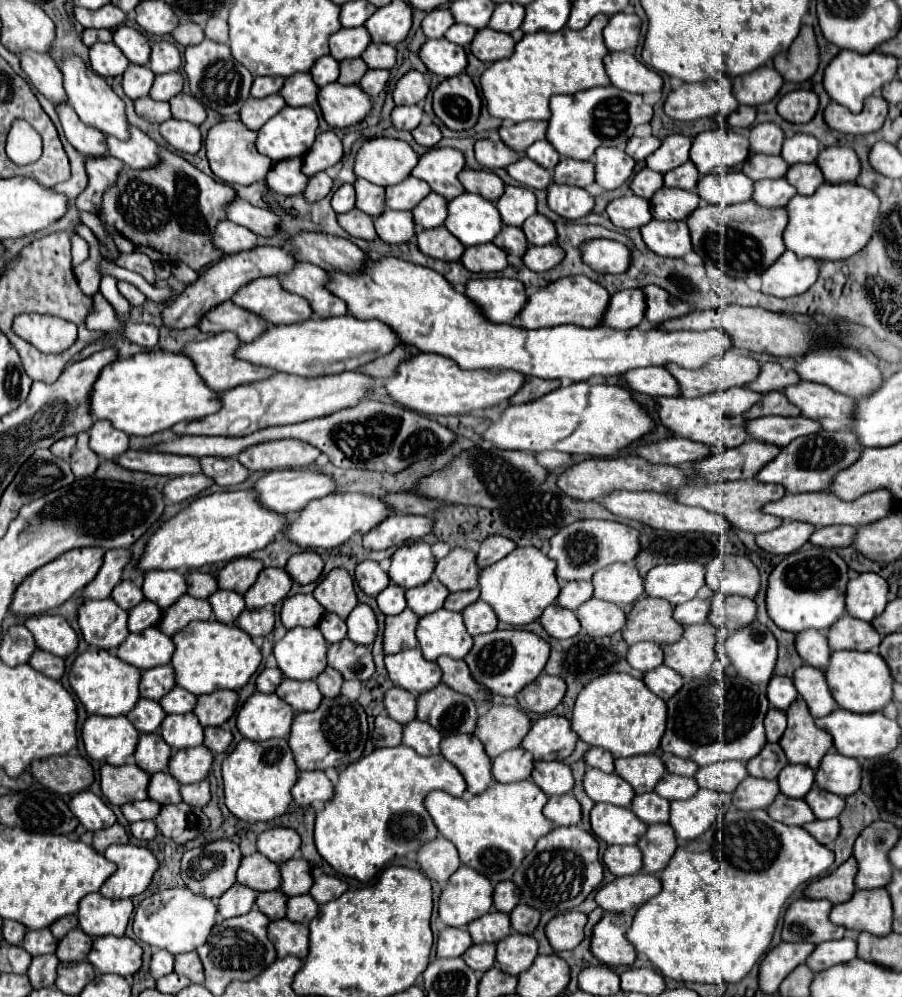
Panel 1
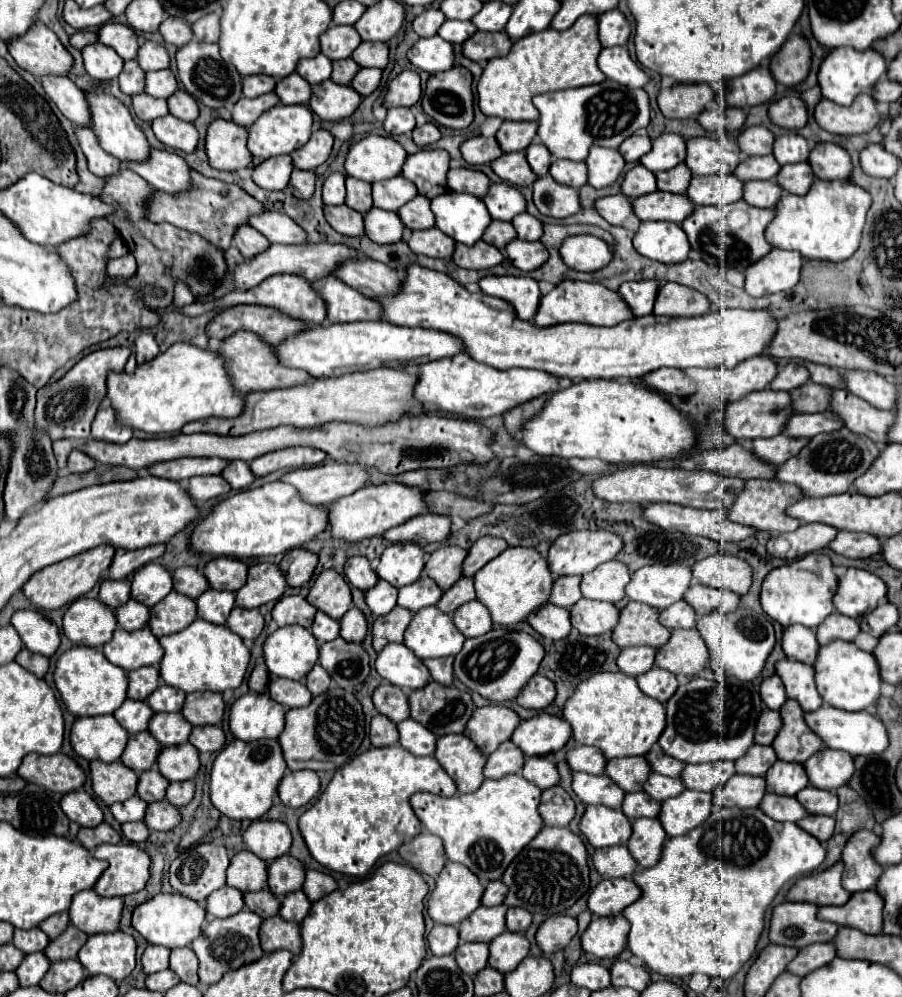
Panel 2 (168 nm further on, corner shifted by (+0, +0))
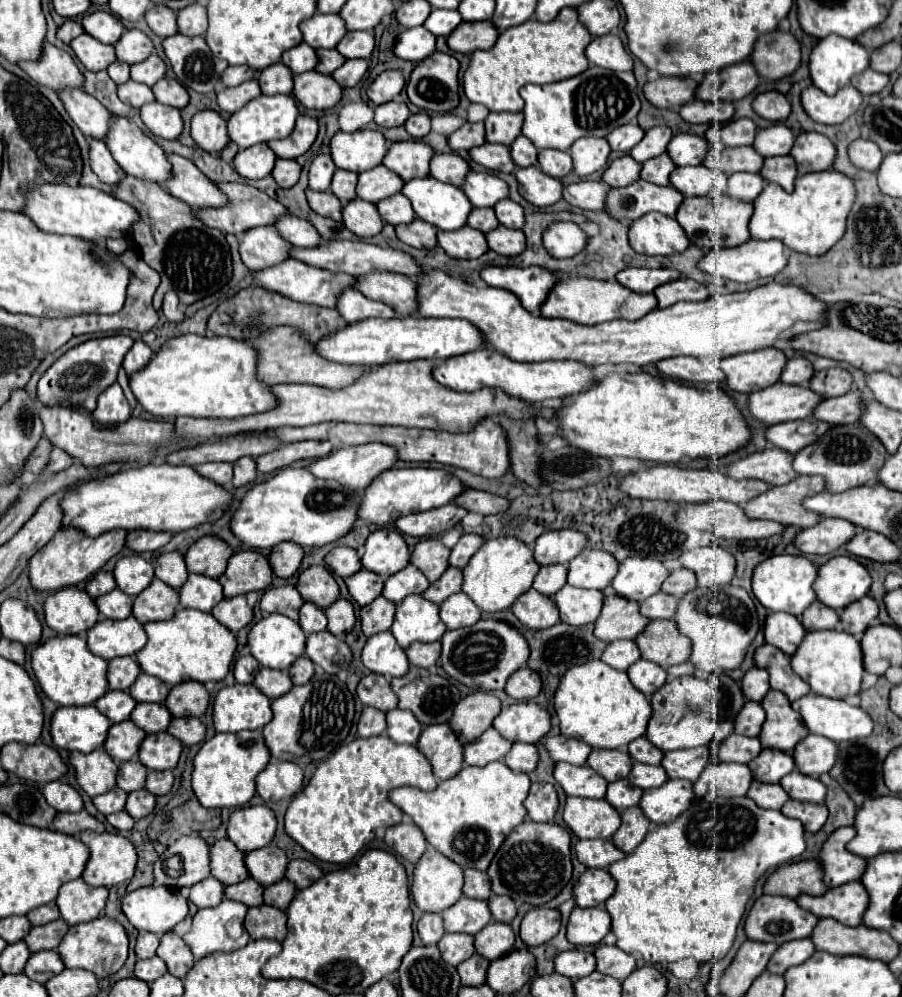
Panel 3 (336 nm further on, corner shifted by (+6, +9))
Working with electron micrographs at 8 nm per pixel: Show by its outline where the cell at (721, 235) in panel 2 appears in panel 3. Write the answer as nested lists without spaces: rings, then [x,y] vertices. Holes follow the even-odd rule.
[[[722,196],[720,200],[712,198],[684,198],[684,202],[678,208],[676,220],[684,228],[688,240],[692,244],[700,244],[706,248],[734,248],[750,240],[748,222],[752,216],[754,206],[750,202],[734,200],[730,196]]]

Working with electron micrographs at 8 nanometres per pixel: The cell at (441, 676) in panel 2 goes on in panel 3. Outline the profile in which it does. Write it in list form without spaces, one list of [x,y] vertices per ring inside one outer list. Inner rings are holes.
[[[412,642],[406,648],[408,660],[414,666],[420,668],[432,668],[436,666],[438,658],[440,658],[440,642],[430,642],[430,644],[422,644],[422,642]]]

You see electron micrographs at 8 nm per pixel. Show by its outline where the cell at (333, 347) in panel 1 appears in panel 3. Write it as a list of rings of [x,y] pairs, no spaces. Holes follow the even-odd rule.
[[[408,316],[408,318],[368,318],[356,324],[348,324],[344,330],[334,332],[332,336],[324,338],[316,344],[318,354],[332,362],[342,364],[358,364],[358,366],[380,366],[390,362],[402,360],[418,360],[418,358],[432,358],[432,360],[446,360],[470,350],[482,348],[482,332],[474,328],[466,320],[444,320],[444,318],[422,318],[422,316]]]

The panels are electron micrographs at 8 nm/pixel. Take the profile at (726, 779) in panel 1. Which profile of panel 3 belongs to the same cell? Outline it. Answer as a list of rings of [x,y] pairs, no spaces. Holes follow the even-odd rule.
[[[698,746],[698,748],[684,748],[666,752],[662,758],[662,768],[666,770],[668,778],[684,778],[684,780],[698,780],[700,772],[710,762],[710,748]]]

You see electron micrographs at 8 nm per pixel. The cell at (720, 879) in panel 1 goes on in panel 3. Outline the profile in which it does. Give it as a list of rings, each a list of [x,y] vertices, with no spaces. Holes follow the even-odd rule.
[[[742,796],[742,798],[716,798],[714,802],[694,802],[694,806],[690,806],[690,810],[684,810],[674,822],[670,824],[658,824],[658,826],[650,826],[646,838],[642,840],[642,844],[632,852],[628,854],[624,860],[620,862],[614,862],[608,872],[610,876],[616,880],[616,892],[610,896],[610,900],[606,902],[606,910],[612,918],[612,932],[614,936],[618,938],[616,940],[616,946],[624,952],[630,952],[630,954],[636,954],[636,956],[642,956],[646,962],[656,962],[656,964],[664,964],[666,962],[678,962],[678,960],[684,960],[684,958],[692,958],[696,960],[698,964],[702,962],[708,962],[708,960],[722,960],[726,956],[726,952],[730,950],[734,938],[736,938],[736,928],[738,928],[738,922],[742,920],[744,916],[744,910],[746,910],[746,902],[748,898],[752,896],[752,890],[754,890],[754,884],[756,880],[776,868],[776,866],[782,866],[786,862],[792,862],[796,856],[800,856],[802,852],[806,850],[806,842],[804,842],[804,830],[802,830],[802,824],[794,818],[786,818],[780,810],[764,810],[760,806],[756,806],[750,798]]]

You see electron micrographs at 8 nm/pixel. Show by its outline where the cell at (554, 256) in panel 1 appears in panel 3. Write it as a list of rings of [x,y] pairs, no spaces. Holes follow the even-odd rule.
[[[498,226],[486,234],[488,246],[502,256],[518,256],[526,248],[526,238],[522,230],[510,230],[506,226]]]

